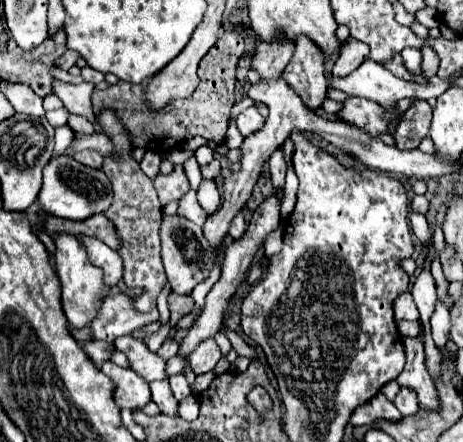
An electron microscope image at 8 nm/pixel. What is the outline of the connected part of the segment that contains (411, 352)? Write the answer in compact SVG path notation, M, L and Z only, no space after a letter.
M421 328L419 336L415 336L415 338L403 338L407 364L405 364L403 372L397 376L397 382L401 386L413 388L419 394L419 406L421 408L433 410L439 406L439 398L437 398L437 390L433 386L433 380L427 372L423 338L425 338L425 328Z

